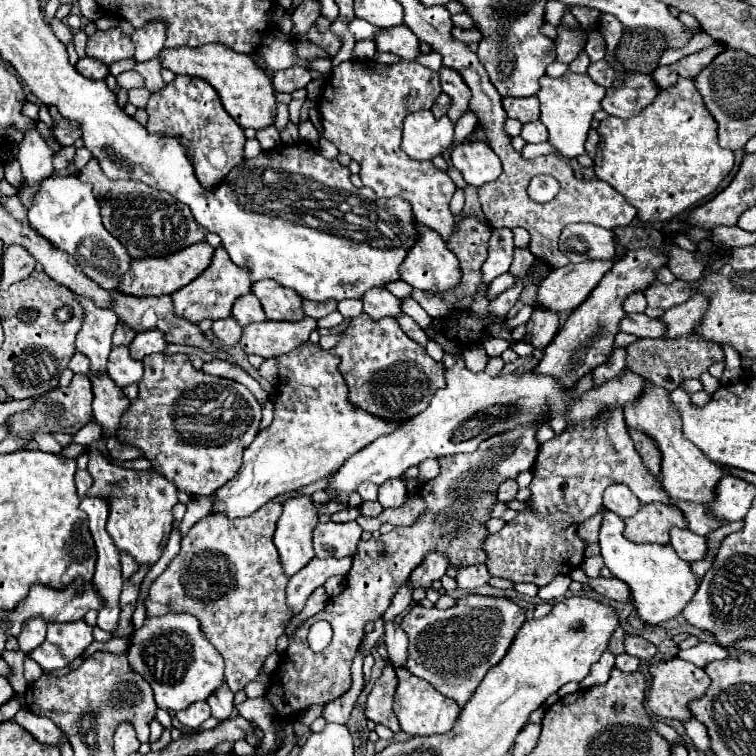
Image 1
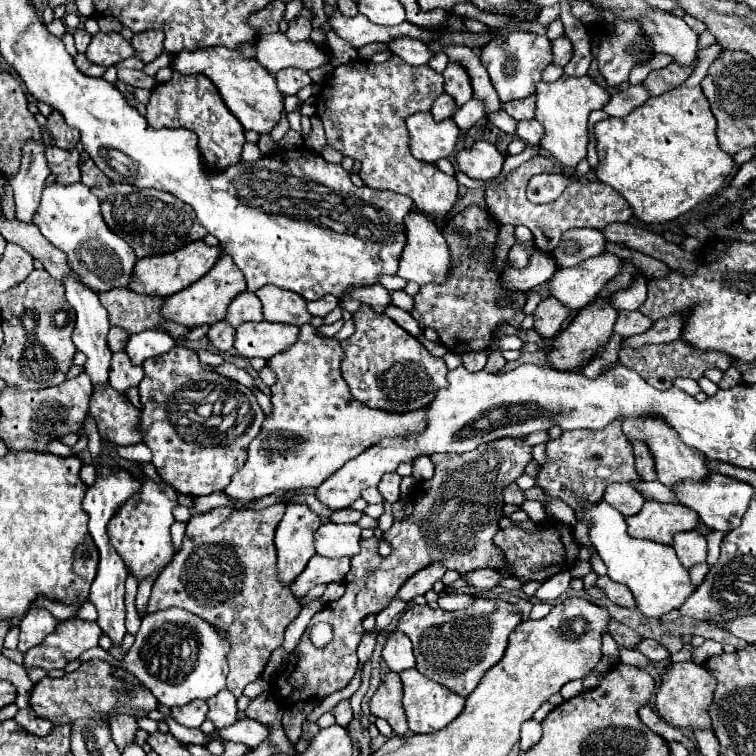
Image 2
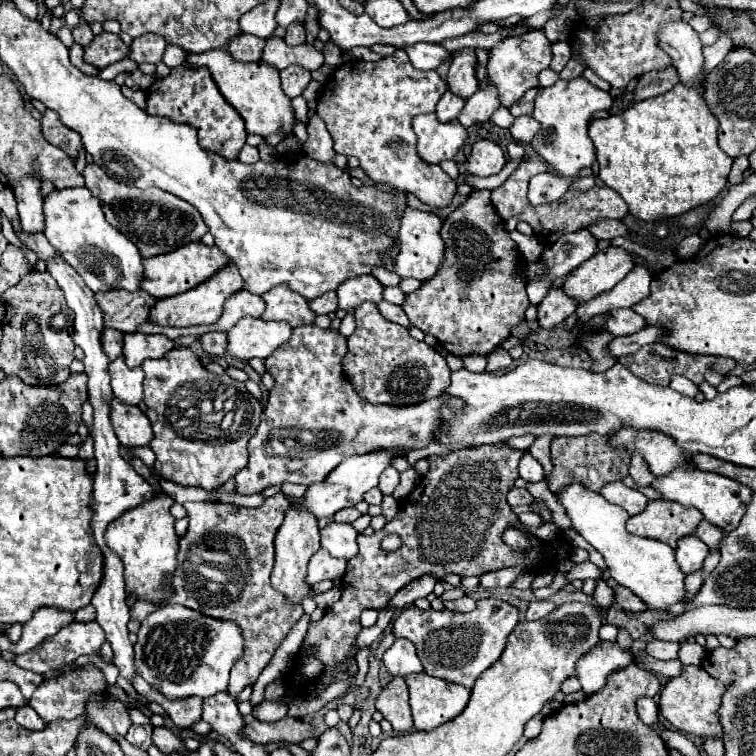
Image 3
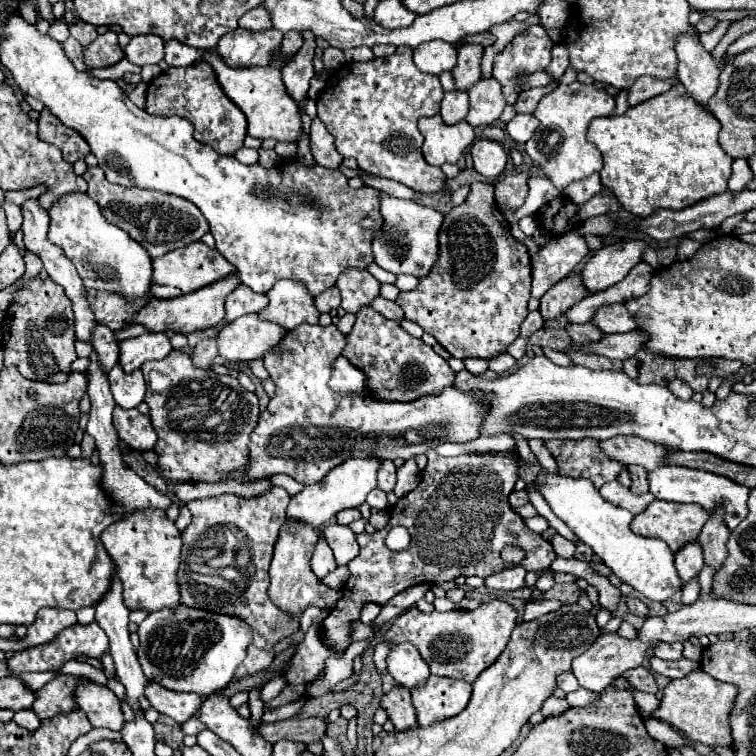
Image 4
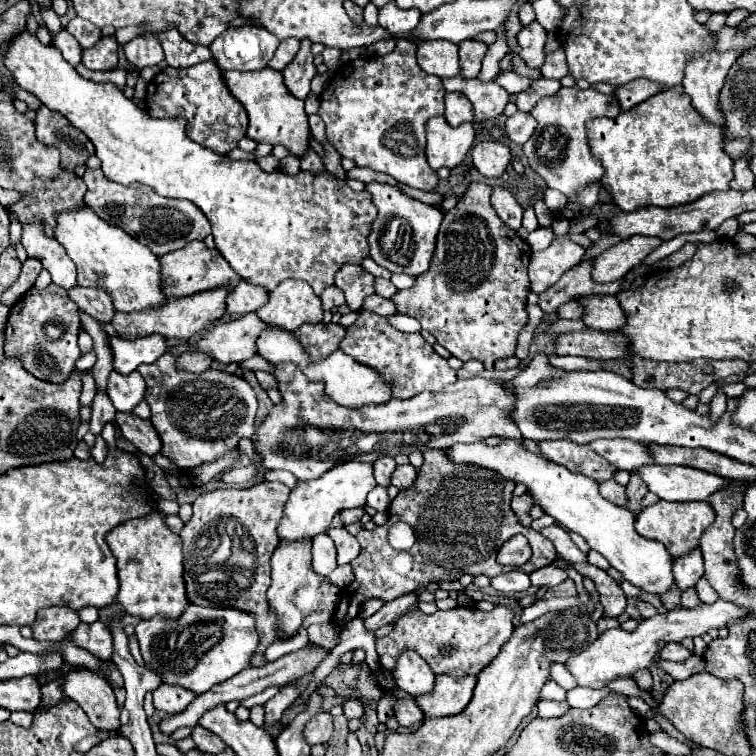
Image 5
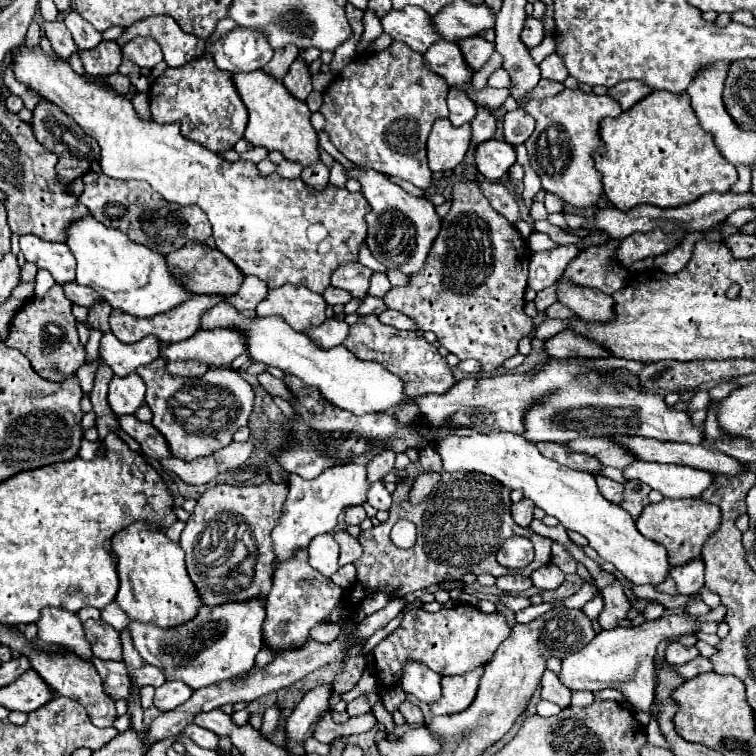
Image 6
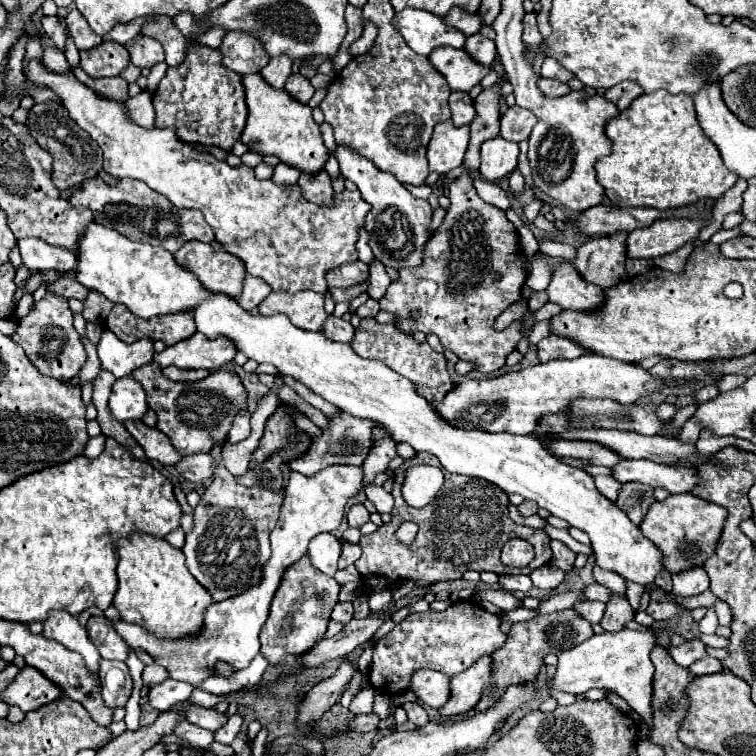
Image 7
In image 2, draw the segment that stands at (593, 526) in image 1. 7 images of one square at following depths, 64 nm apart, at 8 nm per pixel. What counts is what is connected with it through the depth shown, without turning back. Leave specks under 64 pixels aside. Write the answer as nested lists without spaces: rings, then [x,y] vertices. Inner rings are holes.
[[[578,522],[576,526],[574,526],[574,538],[584,546],[592,546],[592,542],[590,542],[590,536],[588,536],[588,530],[590,530],[590,524],[586,524],[586,522]]]

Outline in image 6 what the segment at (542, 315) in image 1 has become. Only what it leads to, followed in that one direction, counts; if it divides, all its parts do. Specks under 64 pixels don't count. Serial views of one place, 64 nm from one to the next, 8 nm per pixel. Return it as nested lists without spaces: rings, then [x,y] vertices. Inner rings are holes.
[[[610,240],[604,246],[584,248],[580,256],[572,260],[572,264],[566,268],[562,276],[564,282],[594,288],[604,294],[612,294],[624,288],[630,282],[630,276],[612,260],[618,244],[620,244],[618,240]],[[558,284],[542,290],[542,292],[536,296],[534,302],[536,302],[536,308],[538,308],[540,312],[544,312],[544,310],[546,310],[548,306],[552,306],[554,302],[558,302]]]

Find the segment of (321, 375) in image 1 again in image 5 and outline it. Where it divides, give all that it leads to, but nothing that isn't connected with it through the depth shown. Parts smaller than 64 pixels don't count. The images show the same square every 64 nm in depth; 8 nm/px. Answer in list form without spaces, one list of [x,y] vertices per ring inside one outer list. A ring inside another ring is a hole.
[[[320,322],[320,324],[300,326],[294,336],[302,344],[308,358],[318,362],[318,360],[324,360],[324,356],[330,356],[334,350],[338,350],[342,338],[346,336],[346,330],[340,324]],[[292,362],[272,364],[272,374],[278,382],[282,402],[274,404],[254,434],[254,448],[268,470],[288,470],[298,480],[316,480],[336,464],[344,460],[376,462],[378,458],[410,454],[426,448],[446,448],[450,444],[470,444],[488,436],[520,438],[520,430],[512,424],[512,390],[504,388],[504,380],[488,380],[482,376],[458,380],[444,388],[444,392],[422,392],[408,400],[390,400],[386,404],[370,404],[362,408],[346,408],[336,404],[324,394],[324,382],[314,382]],[[382,432],[414,432],[418,436],[428,434],[436,440],[400,442],[400,446],[386,446],[384,440],[358,440],[360,434]]]

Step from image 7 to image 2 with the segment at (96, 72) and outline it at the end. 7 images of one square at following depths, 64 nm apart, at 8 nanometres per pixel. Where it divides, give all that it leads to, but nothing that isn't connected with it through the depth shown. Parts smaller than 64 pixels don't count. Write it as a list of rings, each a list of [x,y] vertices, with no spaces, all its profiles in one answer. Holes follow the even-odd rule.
[[[98,32],[92,36],[88,50],[86,50],[86,58],[94,64],[100,66],[114,66],[116,62],[134,56],[134,48],[128,40],[122,38],[120,32]]]

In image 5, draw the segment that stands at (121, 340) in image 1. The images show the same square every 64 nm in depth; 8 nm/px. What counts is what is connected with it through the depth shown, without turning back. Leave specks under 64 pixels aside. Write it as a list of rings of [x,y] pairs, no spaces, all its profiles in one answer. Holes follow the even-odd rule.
[[[80,312],[80,320],[86,326],[86,332],[92,336],[94,340],[94,352],[96,352],[96,364],[92,368],[92,376],[98,384],[98,390],[106,388],[106,380],[110,376],[110,372],[114,370],[112,366],[112,350],[108,344],[108,334],[104,332],[102,324],[98,320],[92,320],[86,312]]]

